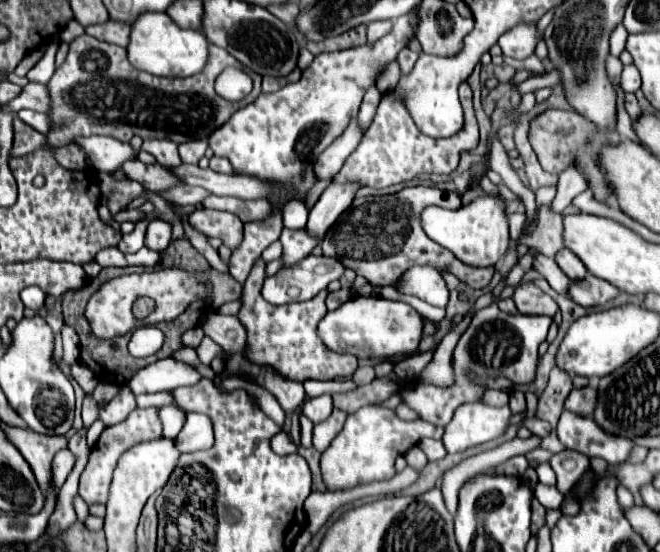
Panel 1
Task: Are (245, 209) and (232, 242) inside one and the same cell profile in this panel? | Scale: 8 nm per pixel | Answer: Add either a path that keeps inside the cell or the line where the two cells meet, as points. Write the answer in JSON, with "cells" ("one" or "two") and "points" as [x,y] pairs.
{"cells":"two","points":[[203,205],[205,206],[205,208],[222,210],[236,214],[244,223]]}

